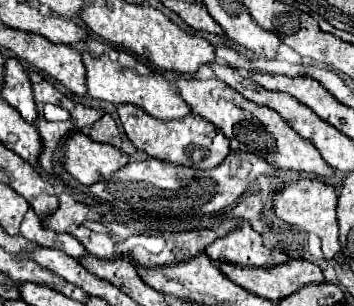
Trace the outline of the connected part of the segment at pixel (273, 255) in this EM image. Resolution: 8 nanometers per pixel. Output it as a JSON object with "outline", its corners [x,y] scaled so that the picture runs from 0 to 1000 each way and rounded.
{"outline":[[[695,719],[672,725],[655,765],[616,778],[588,804],[582,837],[605,856],[655,856],[678,869],[780,869],[814,856],[814,837],[746,804],[740,771],[706,745]]]}

